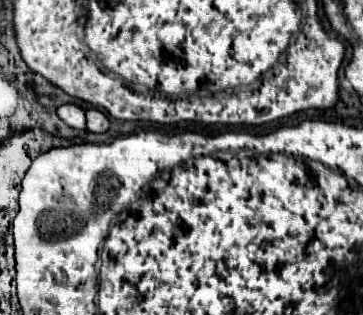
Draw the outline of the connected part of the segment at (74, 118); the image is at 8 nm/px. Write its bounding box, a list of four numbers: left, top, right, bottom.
[56,103,86,131]

